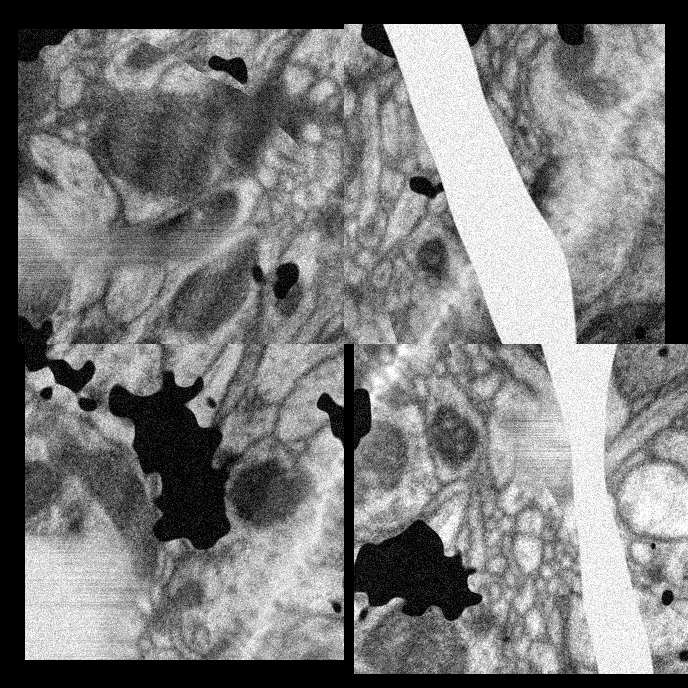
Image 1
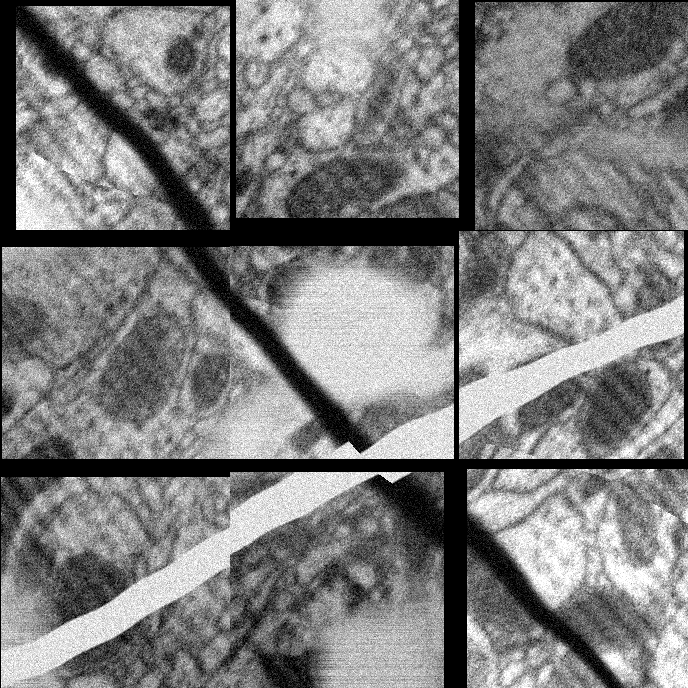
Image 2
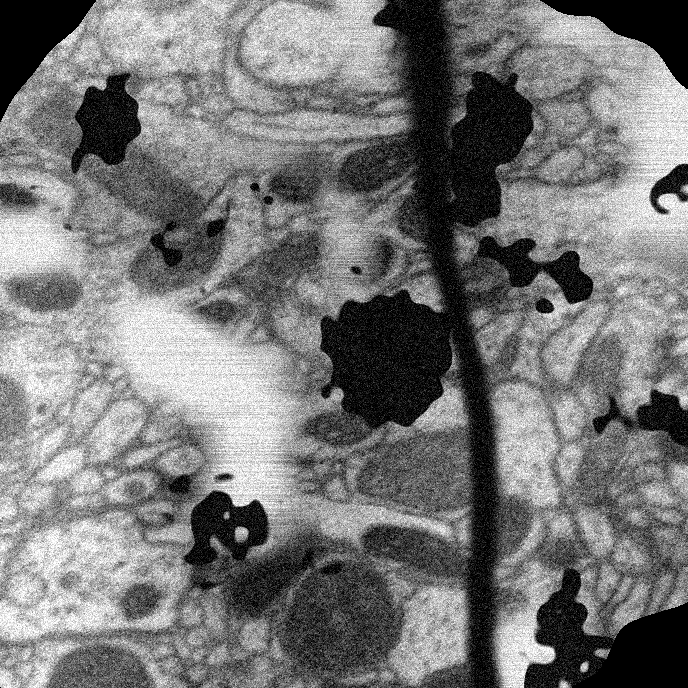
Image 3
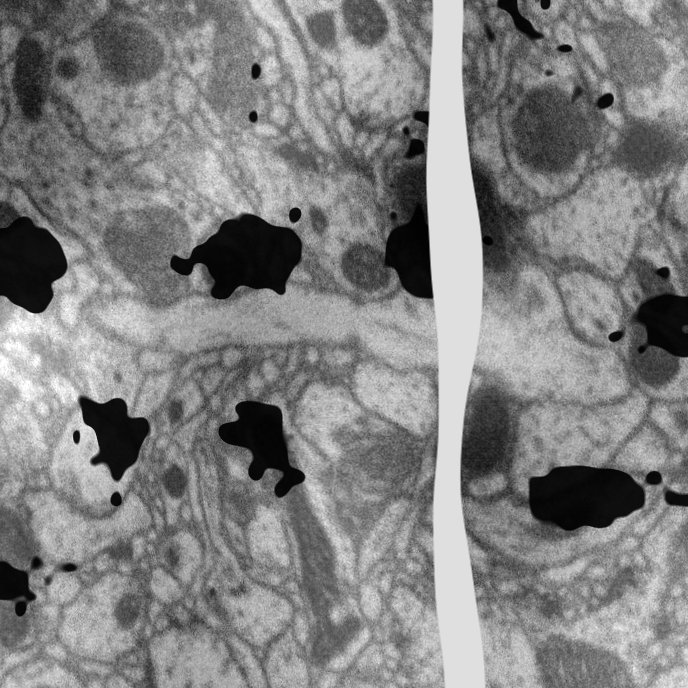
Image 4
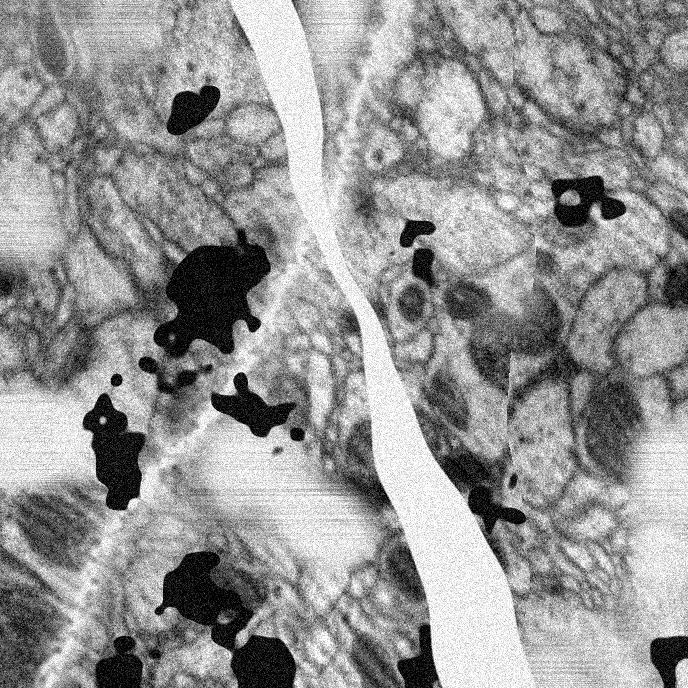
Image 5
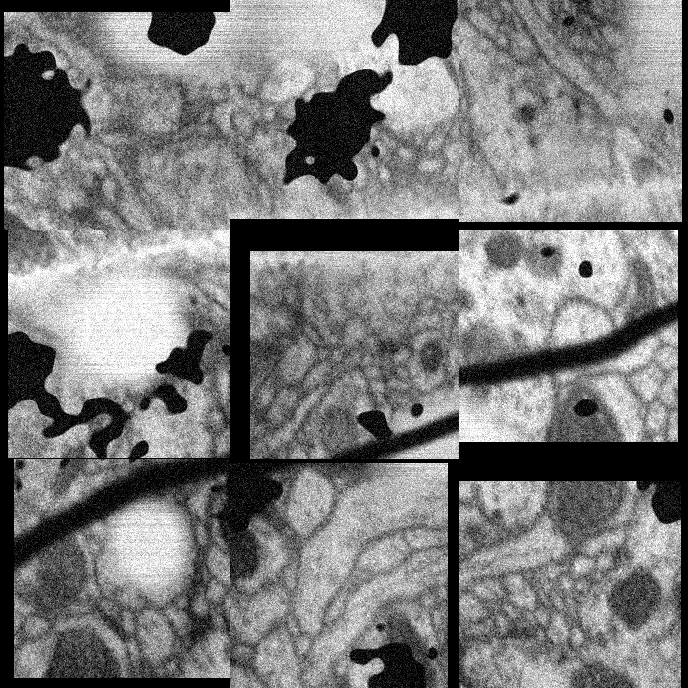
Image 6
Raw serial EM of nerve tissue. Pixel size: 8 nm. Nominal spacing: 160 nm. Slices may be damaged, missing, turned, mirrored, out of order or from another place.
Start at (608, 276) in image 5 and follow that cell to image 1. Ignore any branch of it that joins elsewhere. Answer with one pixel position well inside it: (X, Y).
(133, 287)

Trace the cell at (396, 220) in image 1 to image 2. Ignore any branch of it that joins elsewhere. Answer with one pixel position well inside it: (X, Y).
(216, 581)

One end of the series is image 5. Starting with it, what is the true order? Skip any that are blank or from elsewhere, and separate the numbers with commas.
5, 6, 4, 2, 3, 1

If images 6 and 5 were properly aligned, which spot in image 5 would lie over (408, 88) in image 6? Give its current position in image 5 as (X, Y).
(429, 98)

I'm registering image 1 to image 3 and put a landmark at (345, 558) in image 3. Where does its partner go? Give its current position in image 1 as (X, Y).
(200, 187)

